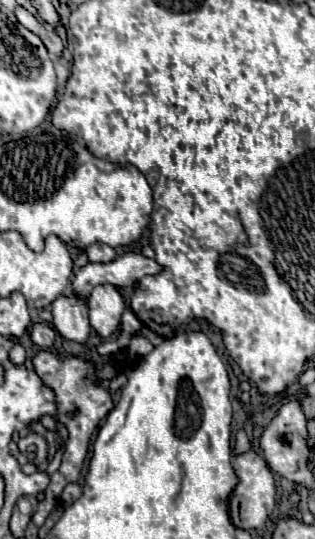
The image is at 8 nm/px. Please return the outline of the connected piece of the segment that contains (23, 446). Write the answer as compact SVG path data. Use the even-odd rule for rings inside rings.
M30 432L28 436L20 438L18 448L20 448L22 454L32 452L34 454L34 460L32 462L46 462L46 458L48 458L48 442L46 442L46 436L44 434Z

